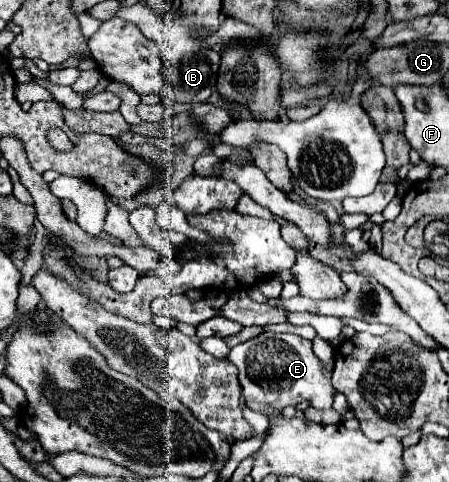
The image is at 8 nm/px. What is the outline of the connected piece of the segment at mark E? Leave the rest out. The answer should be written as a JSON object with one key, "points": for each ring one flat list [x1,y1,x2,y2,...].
{"points":[[260,333,236,347,232,347,228,359,240,369,240,385,244,403,264,413,264,407,278,413,288,405,308,401,316,409,330,409,334,395,338,393,330,383,330,373,312,351,312,341,288,333]]}

